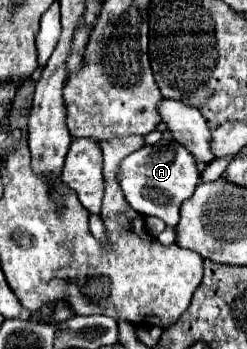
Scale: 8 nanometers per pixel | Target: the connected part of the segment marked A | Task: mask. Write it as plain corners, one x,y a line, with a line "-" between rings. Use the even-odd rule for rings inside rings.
160,140
158,144
144,146
142,150
136,150
124,158
118,180
128,204
136,212
144,216
156,216
166,222
166,230
158,238
162,238
162,244
172,244
176,238
174,228
180,220
180,204
194,194
194,188
200,182
200,170
194,156
174,140

